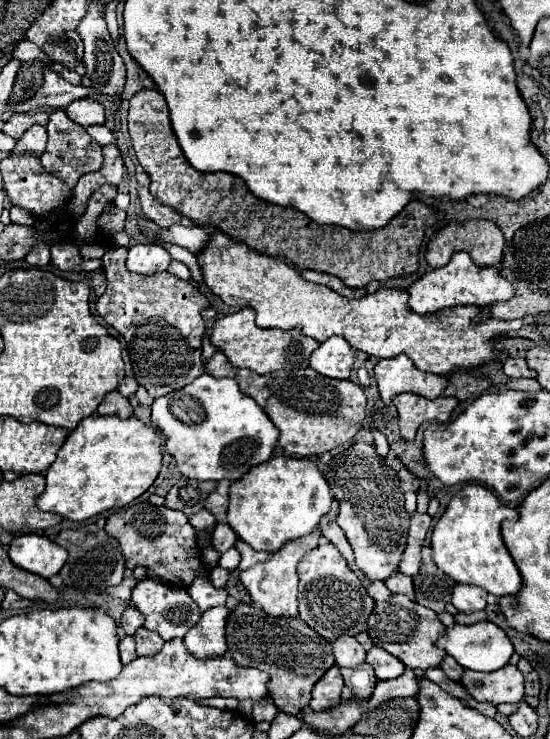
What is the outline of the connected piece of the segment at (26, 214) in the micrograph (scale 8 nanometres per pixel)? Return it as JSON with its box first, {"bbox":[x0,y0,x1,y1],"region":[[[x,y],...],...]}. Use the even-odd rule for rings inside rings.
{"bbox":[11,206,35,224],"region":[[[13,206],[11,208],[11,222],[13,224],[35,224],[35,216],[31,216],[29,210],[21,208],[21,206]]]}

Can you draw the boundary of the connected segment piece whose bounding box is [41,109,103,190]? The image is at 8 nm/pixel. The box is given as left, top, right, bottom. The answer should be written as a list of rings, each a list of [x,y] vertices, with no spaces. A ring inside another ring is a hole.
[[[64,109],[55,110],[45,128],[47,128],[49,140],[47,140],[47,150],[41,156],[41,164],[43,164],[45,172],[63,180],[69,190],[75,188],[75,184],[79,182],[79,178],[83,174],[97,172],[103,166],[103,154],[101,154],[99,144],[95,144],[95,140],[91,140],[91,136],[85,132],[83,126],[77,126],[73,120],[69,120],[68,116],[65,116]]]

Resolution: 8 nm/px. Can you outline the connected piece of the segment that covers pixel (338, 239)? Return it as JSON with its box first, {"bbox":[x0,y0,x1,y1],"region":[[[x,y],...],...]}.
{"bbox":[129,90,433,288],"region":[[[139,90],[129,100],[129,136],[139,164],[151,178],[151,194],[195,224],[219,228],[231,240],[247,244],[251,250],[285,258],[299,270],[333,274],[351,288],[363,288],[373,280],[383,282],[393,276],[413,274],[419,268],[417,256],[425,228],[433,224],[433,210],[419,200],[409,202],[405,210],[381,230],[355,232],[341,226],[321,226],[295,208],[275,206],[253,196],[239,176],[195,170],[177,142],[167,102],[157,90]]]}

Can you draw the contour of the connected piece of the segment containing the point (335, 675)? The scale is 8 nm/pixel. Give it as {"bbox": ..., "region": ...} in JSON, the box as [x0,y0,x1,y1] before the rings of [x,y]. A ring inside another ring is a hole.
{"bbox":[311,666,343,710],"region":[[[333,666],[325,672],[323,680],[313,688],[313,700],[311,710],[327,710],[341,704],[341,688],[343,688],[343,676],[339,674],[339,666]]]}

